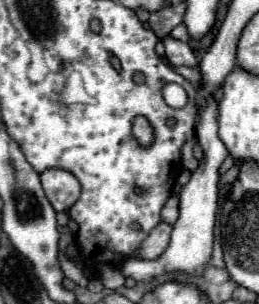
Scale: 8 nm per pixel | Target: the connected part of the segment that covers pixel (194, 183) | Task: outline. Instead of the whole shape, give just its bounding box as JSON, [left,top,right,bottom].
[119,97,229,281]

